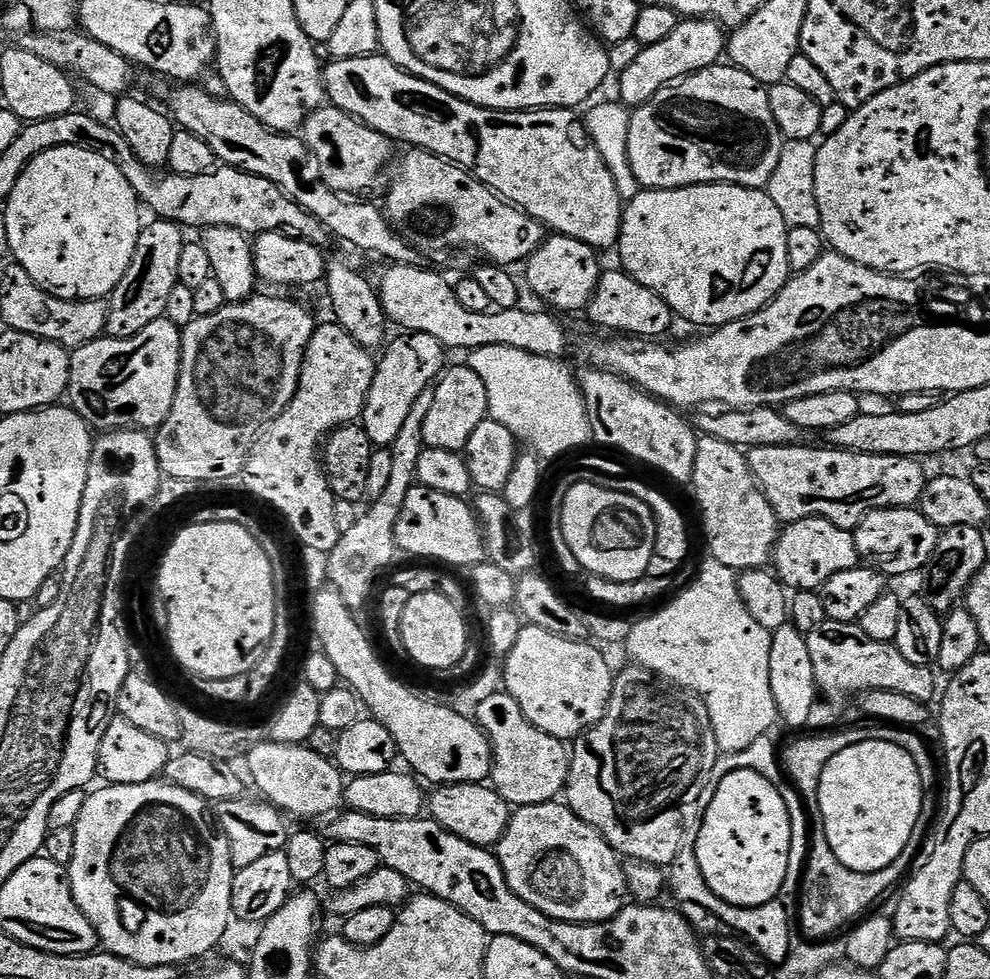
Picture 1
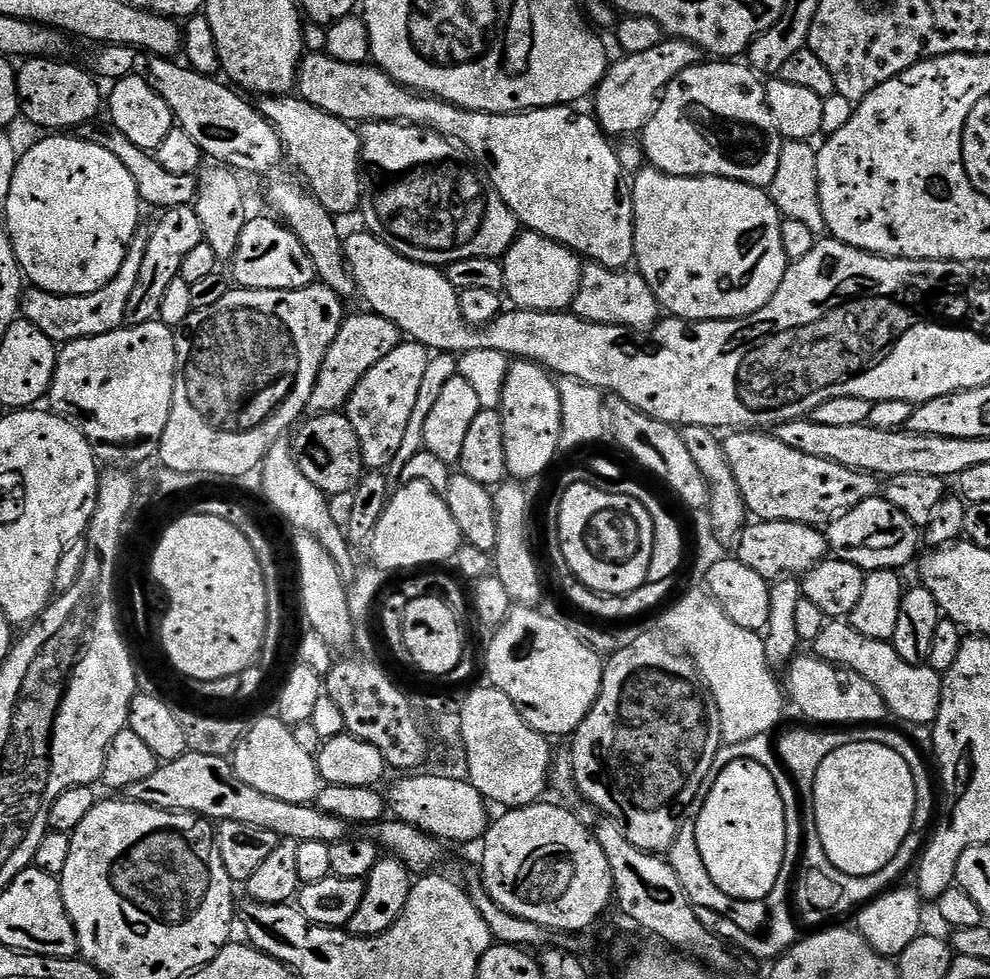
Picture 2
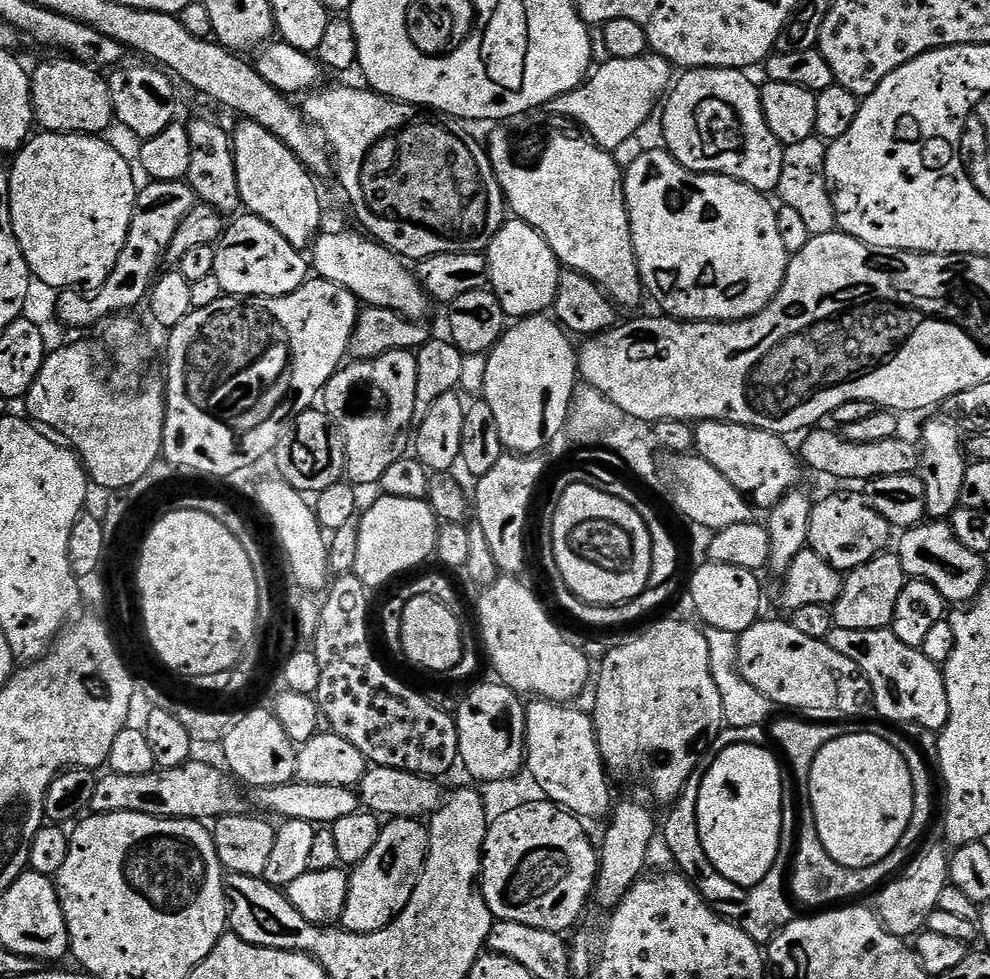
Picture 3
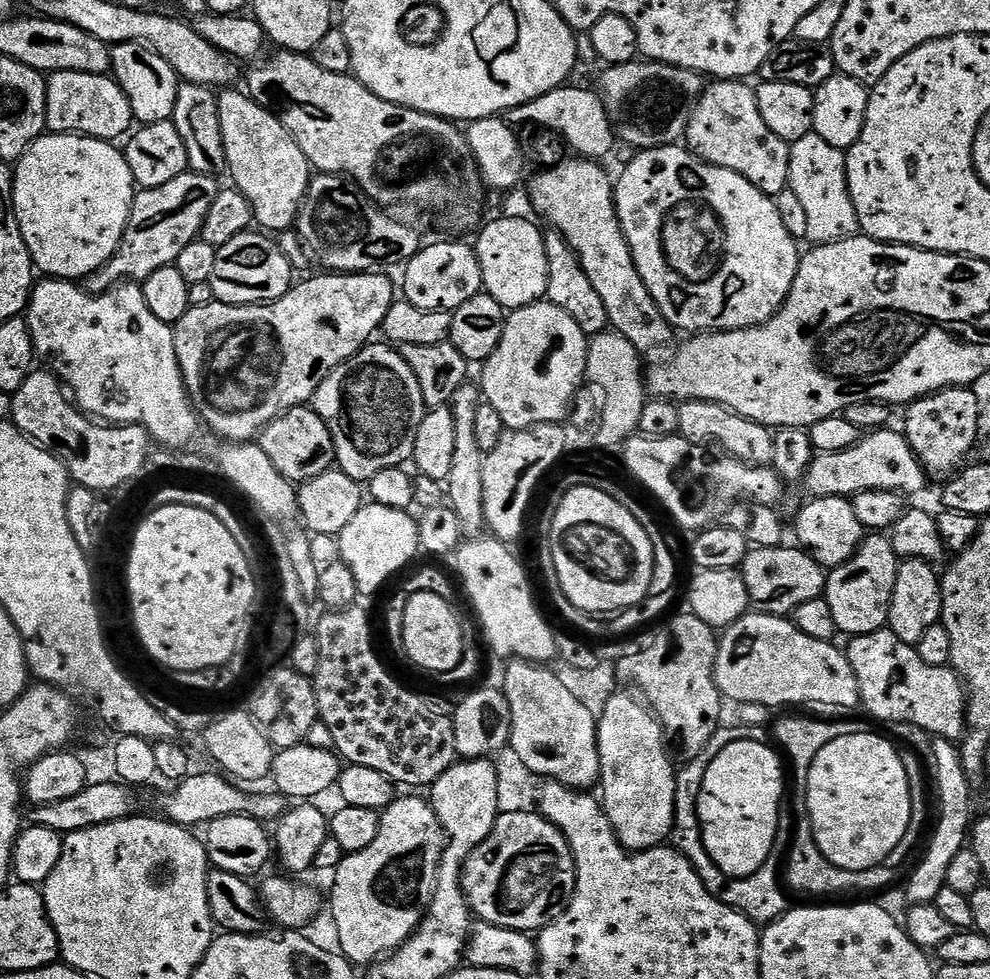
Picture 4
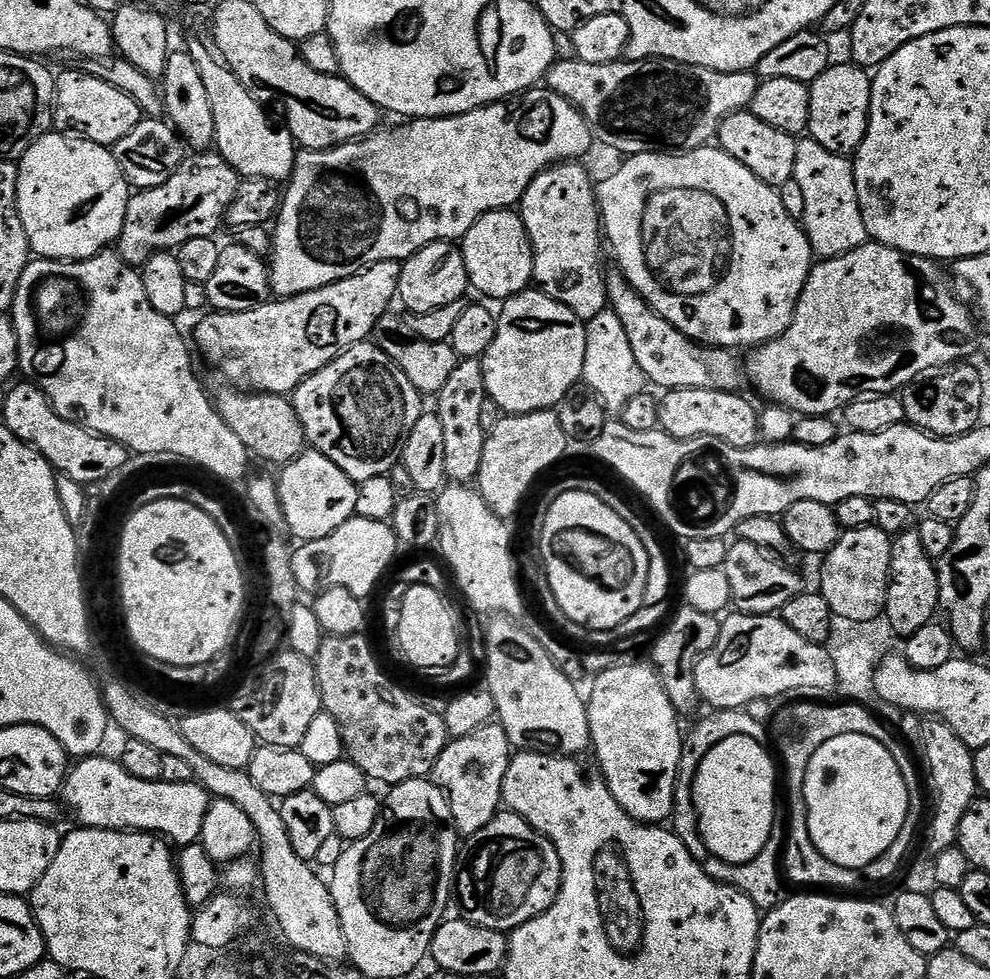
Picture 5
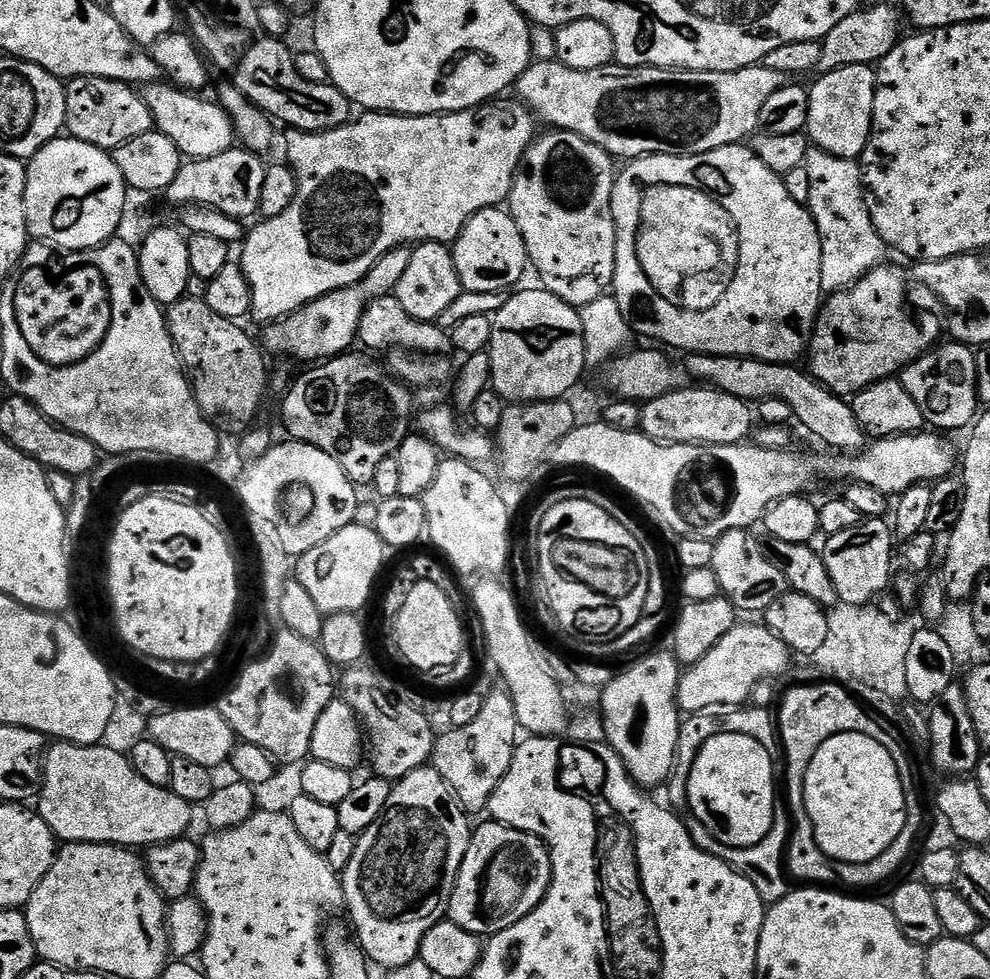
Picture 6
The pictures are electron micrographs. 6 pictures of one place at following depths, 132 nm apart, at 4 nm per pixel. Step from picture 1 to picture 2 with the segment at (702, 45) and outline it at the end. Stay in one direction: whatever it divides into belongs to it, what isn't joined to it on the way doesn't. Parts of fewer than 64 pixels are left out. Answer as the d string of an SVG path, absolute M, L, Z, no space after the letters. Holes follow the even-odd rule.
M675 38L664 39L658 46L654 46L654 50L645 50L633 56L625 55L624 59L609 67L595 90L594 115L600 127L612 138L628 138L643 133L648 120L656 112L664 89L682 70L693 68L701 60L702 53L698 45Z

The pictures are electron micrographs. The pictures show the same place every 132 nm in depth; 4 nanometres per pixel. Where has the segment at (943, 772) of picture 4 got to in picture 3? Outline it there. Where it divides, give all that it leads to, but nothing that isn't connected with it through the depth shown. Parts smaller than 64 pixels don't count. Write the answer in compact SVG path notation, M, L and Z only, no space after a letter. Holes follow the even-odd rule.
M928 848L924 853L922 852L907 865L903 875L885 883L875 897L877 898L876 904L874 903L876 915L890 934L901 938L915 938L925 931L930 914L938 908L938 898L942 898L942 890L950 882L949 853L947 851L944 853L940 848Z

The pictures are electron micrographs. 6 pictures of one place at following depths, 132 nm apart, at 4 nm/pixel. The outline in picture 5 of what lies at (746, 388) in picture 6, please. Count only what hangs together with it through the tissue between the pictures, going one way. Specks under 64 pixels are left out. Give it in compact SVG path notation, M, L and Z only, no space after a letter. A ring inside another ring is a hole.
M619 270L607 273L606 290L610 311L618 314L621 319L626 336L630 338L630 346L634 349L634 358L638 358L638 366L642 366L645 381L649 385L657 384L660 390L693 388L723 392L740 392L745 387L746 372L741 357L739 360L735 351L701 346L689 336L683 336L632 289L630 282Z

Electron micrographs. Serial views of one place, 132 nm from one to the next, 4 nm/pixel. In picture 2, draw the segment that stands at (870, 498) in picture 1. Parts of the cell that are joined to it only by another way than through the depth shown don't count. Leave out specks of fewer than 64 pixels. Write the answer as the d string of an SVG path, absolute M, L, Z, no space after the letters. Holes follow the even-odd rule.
M736 430L725 435L722 443L726 462L730 464L734 482L738 482L738 490L744 499L744 507L751 515L753 512L756 520L785 520L824 526L835 520L840 513L849 512L878 492L878 480L873 473L838 466L838 462L830 462L826 458L810 458L810 454L790 450L790 446L778 442L776 435L764 430Z

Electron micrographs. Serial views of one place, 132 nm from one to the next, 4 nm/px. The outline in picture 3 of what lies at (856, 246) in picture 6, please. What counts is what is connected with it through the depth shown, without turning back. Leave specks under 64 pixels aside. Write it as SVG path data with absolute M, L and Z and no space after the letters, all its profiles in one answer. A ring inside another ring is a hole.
M816 136L806 138L806 142L787 145L782 158L782 178L776 187L781 200L779 203L799 214L805 222L806 230L810 230L813 237L837 231L832 193L824 173L824 159L827 153L825 141Z

